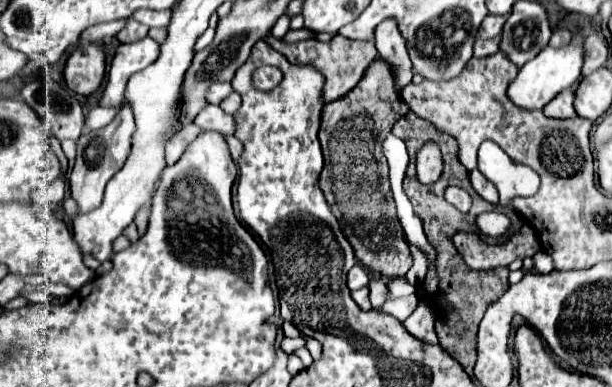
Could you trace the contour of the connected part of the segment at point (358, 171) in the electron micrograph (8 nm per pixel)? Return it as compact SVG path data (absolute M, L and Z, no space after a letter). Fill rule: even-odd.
M377 56L365 70L357 88L349 90L341 100L325 104L319 128L319 142L325 158L319 186L325 200L351 242L357 260L371 272L379 272L387 278L403 276L411 268L409 244L397 220L387 178L387 160L381 152L385 134L407 112L409 106L397 92L393 68Z

